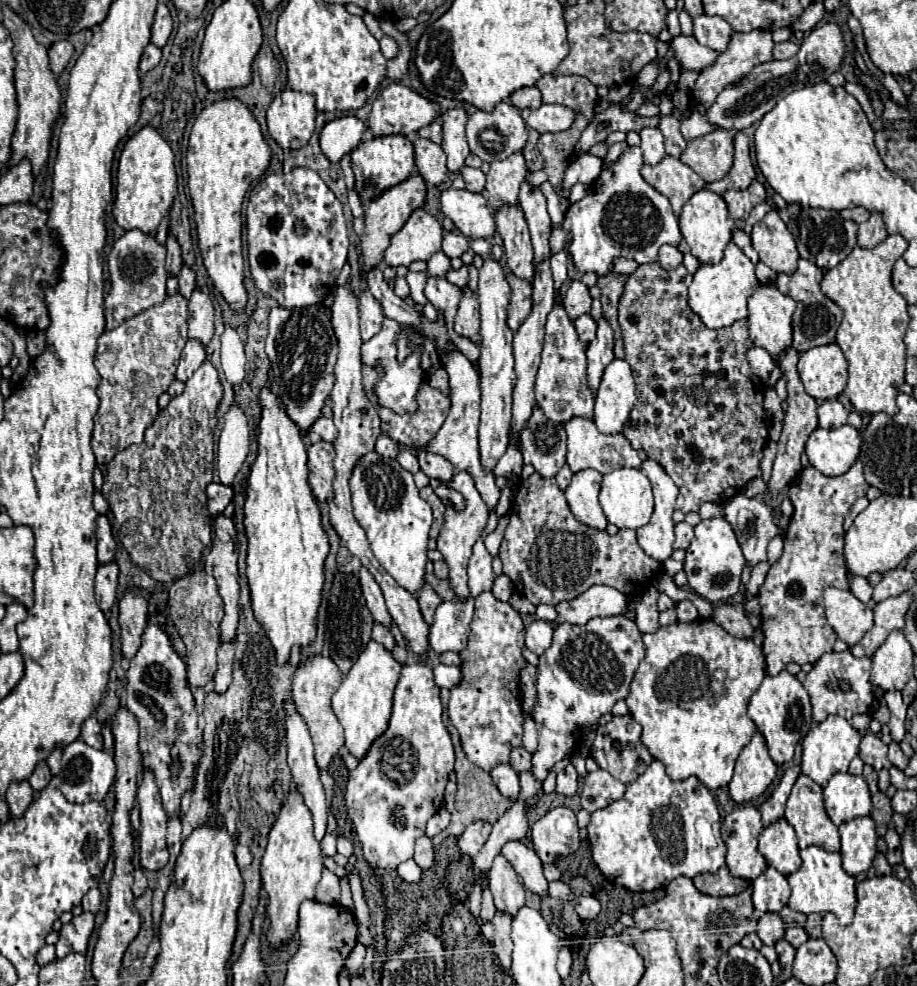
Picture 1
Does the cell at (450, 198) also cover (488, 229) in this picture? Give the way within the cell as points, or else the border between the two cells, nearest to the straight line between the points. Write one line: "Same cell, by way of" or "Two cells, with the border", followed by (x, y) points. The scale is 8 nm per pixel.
Same cell, by way of (486, 227)

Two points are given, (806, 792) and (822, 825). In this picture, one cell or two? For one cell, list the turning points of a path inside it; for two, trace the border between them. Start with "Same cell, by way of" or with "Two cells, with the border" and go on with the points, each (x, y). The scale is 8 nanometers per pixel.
Same cell, by way of (809, 809)

